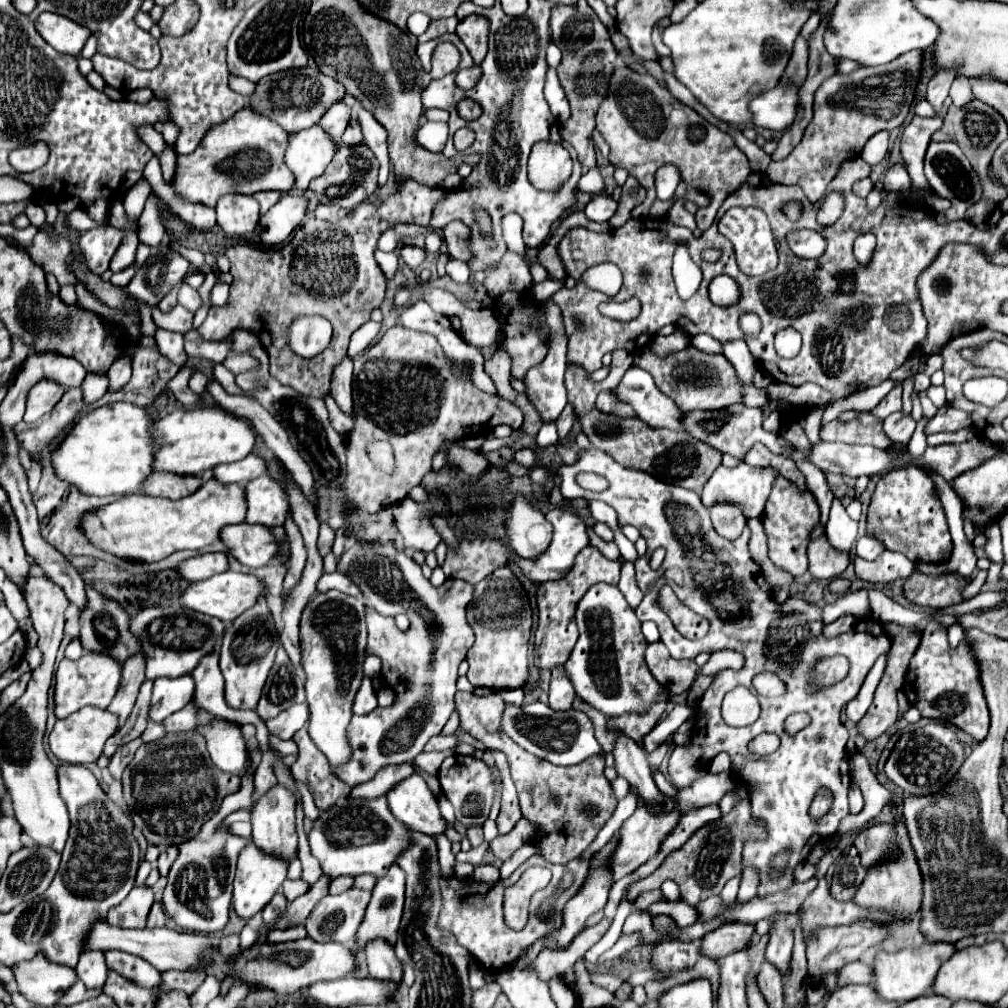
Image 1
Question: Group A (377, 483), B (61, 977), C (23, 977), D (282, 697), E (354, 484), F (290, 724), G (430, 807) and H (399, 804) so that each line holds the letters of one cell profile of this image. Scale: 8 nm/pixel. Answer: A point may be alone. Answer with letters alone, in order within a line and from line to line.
A E
B C
D
F
G H

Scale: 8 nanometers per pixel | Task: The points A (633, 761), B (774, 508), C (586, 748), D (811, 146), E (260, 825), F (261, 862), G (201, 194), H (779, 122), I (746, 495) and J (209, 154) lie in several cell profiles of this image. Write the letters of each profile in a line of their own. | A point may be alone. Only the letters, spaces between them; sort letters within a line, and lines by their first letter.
A
B
C
D
E
F
G J
H
I

